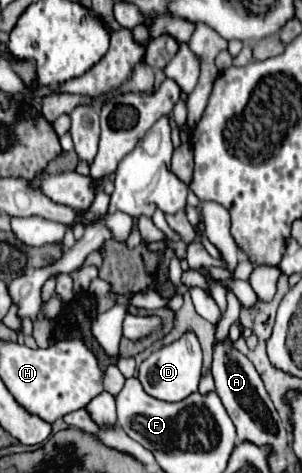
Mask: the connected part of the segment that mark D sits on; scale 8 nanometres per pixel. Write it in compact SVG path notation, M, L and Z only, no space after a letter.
M188 332L180 340L152 352L138 368L138 380L146 394L164 402L180 402L198 390L198 380L202 376L202 350L196 334Z

